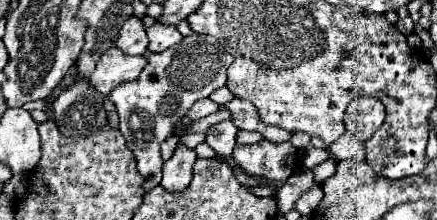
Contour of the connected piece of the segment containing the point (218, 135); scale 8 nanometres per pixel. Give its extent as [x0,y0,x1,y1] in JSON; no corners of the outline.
[207,122,237,158]

